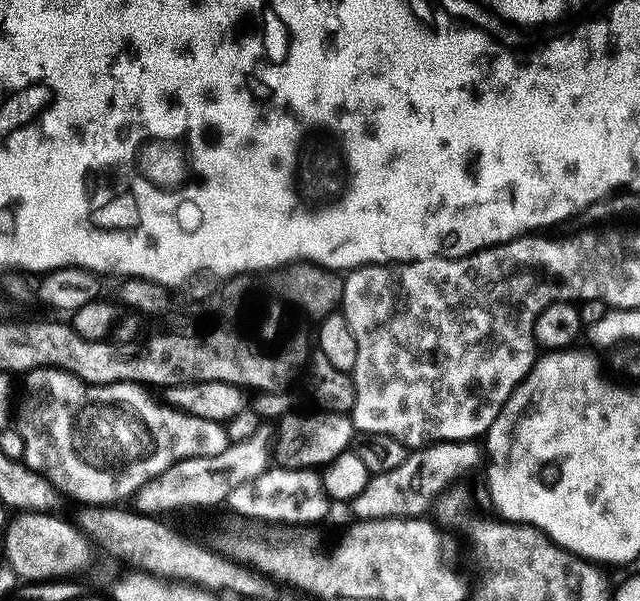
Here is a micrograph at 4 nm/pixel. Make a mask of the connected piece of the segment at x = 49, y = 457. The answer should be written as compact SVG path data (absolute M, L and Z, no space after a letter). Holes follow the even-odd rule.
M40 366L38 370L26 371L21 381L23 381L23 399L20 402L18 399L17 402L17 414L19 410L17 429L24 440L22 461L30 470L49 479L60 495L67 497L68 494L69 497L76 498L76 503L79 504L107 504L105 494L91 492L91 488L95 488L97 482L101 484L101 476L75 462L69 442L71 402L83 400L87 396L85 394L87 383L55 366ZM61 468L63 472L77 472L77 474L61 474Z

